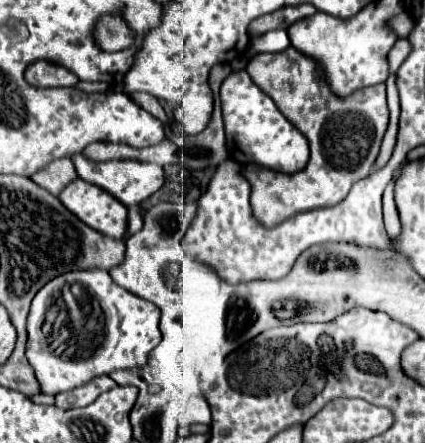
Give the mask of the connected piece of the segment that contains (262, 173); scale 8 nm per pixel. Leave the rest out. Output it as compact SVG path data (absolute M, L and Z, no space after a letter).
M294 47L280 53L256 55L250 59L246 71L310 143L310 161L294 175L284 175L258 165L246 165L242 169L242 175L252 185L250 207L256 219L262 225L272 227L300 211L340 203L350 187L372 171L372 163L388 127L386 85L378 83L358 89L344 99L336 97L328 87L320 63Z

